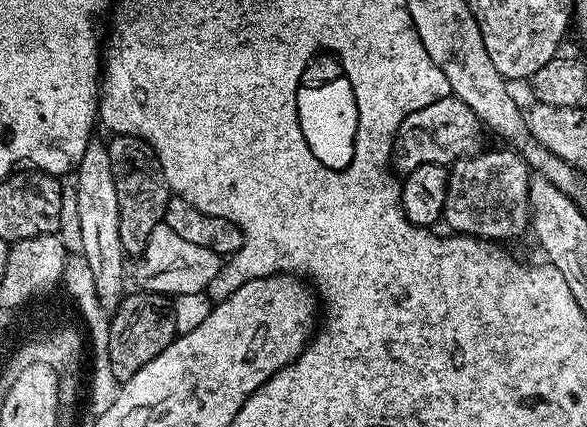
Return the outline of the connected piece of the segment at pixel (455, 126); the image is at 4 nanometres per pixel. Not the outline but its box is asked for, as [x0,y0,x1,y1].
[390,94,484,174]

